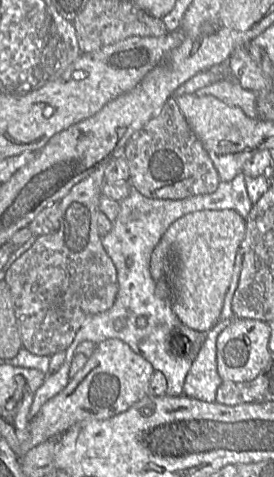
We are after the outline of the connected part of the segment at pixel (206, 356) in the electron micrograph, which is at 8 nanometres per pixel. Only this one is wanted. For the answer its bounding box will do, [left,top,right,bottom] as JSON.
[183,318,233,402]

